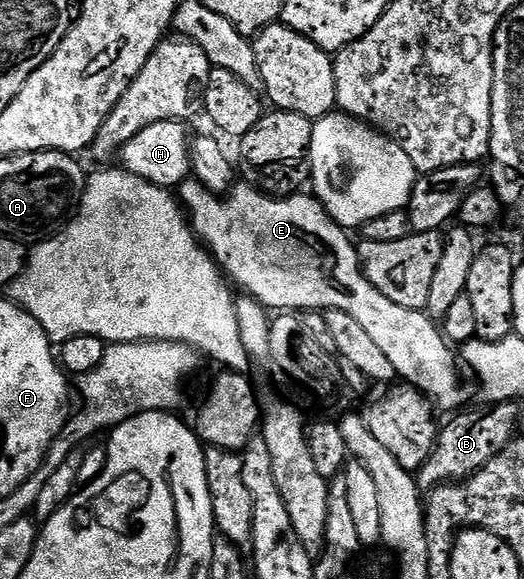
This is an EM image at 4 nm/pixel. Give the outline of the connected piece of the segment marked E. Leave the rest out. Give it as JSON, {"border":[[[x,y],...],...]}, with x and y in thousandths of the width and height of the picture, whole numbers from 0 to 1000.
{"border":[[[365,306],[338,325],[336,337],[384,425],[401,435],[429,480],[448,497],[462,496],[454,499],[490,516],[502,530],[531,541],[664,541],[664,547],[677,551],[702,573],[702,582],[718,589],[718,598],[740,615],[740,623],[748,623],[748,637],[761,656],[815,684],[851,682],[865,672],[866,613],[859,608],[861,594],[844,577],[838,560],[811,537],[771,534],[771,527],[740,520],[740,513],[733,513],[733,506],[725,506],[725,499],[702,485],[683,451],[681,425],[674,418],[668,421],[668,413],[660,408],[666,404],[630,377],[620,358],[597,335],[563,333],[552,340],[517,340],[498,335],[481,321],[448,320],[424,342],[405,335]]]}

